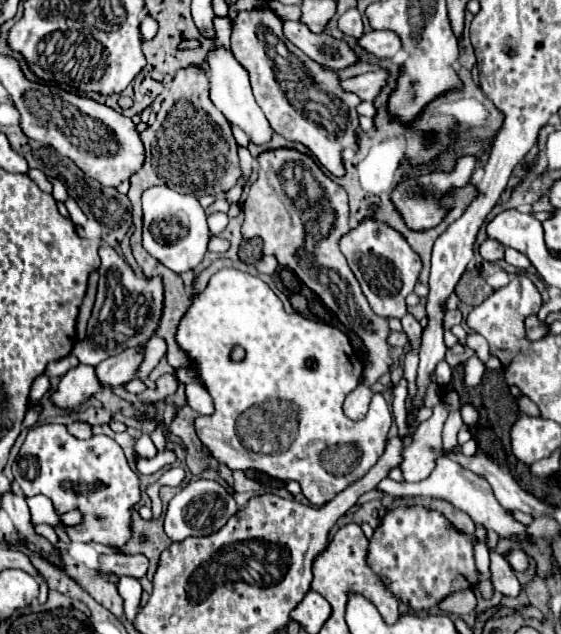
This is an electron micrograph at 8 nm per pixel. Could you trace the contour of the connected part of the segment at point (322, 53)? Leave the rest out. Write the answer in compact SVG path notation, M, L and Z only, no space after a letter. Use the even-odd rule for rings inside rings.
M285 21L283 35L313 61L327 65L331 69L341 69L357 61L355 53L343 41L333 39L329 33L315 35L307 29L307 25L299 21Z

